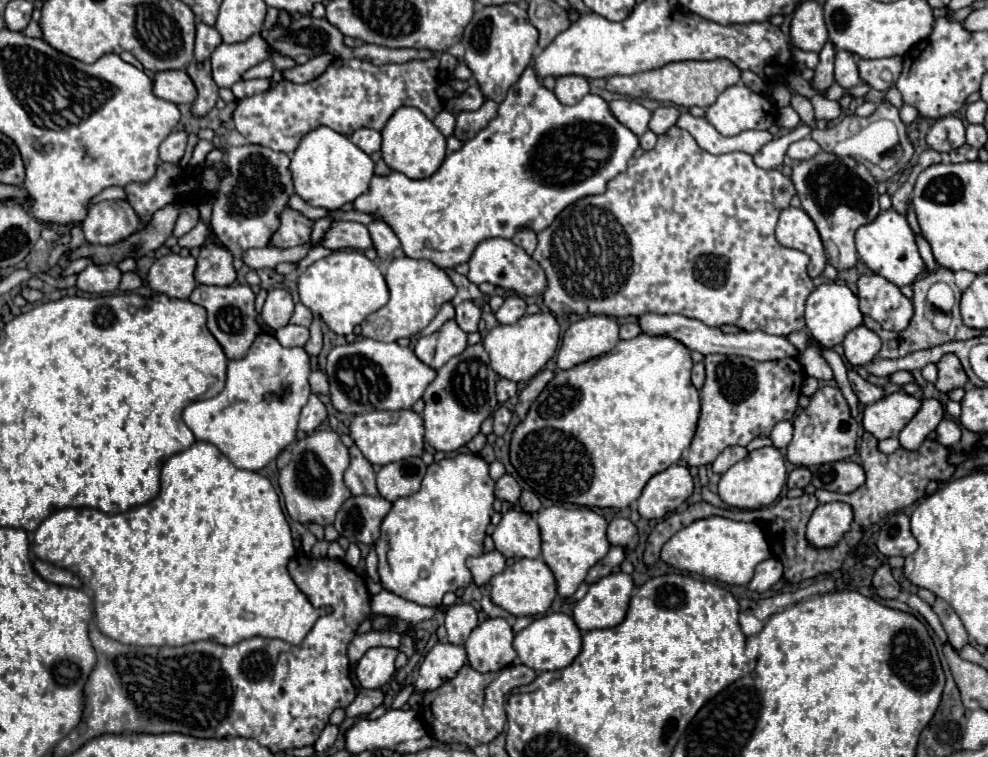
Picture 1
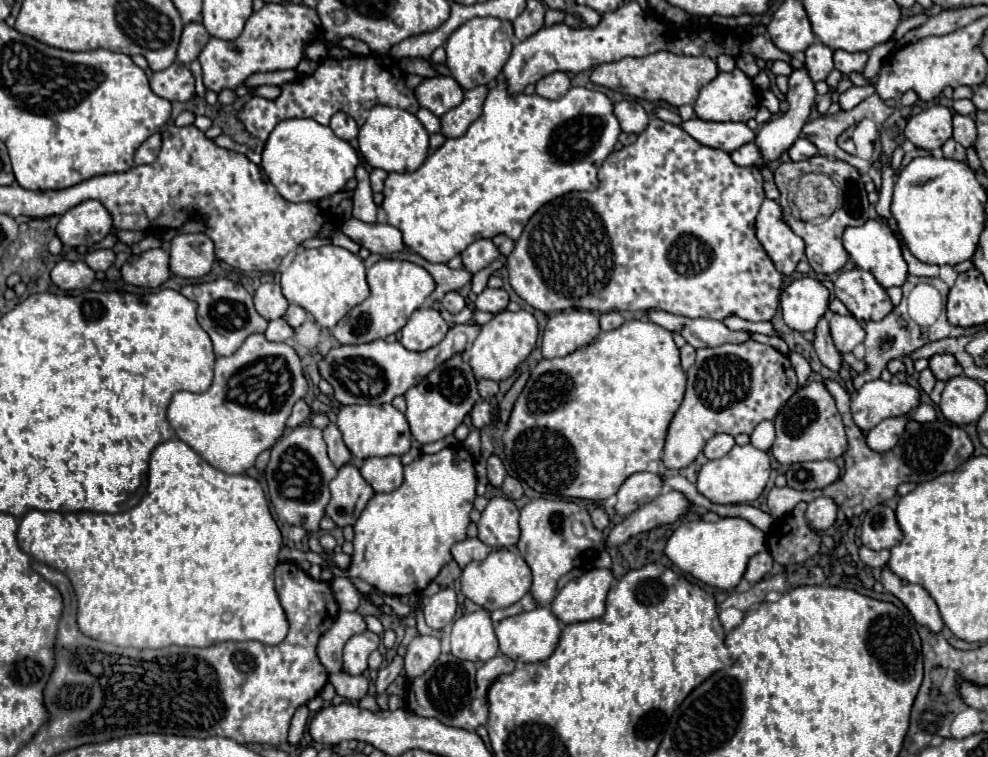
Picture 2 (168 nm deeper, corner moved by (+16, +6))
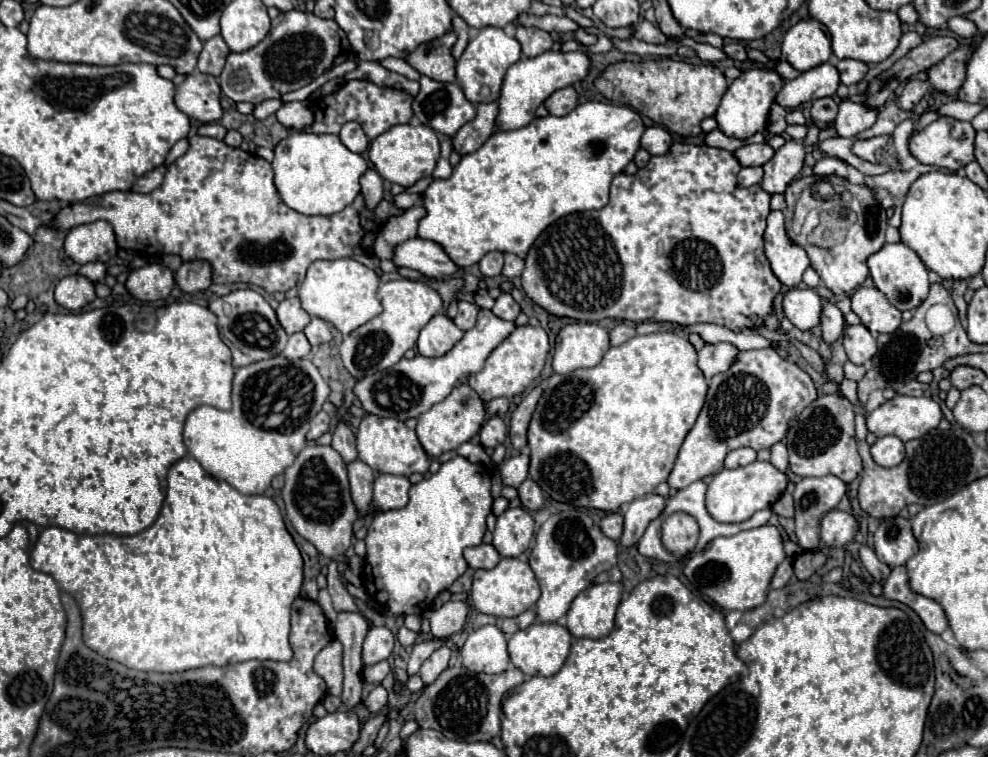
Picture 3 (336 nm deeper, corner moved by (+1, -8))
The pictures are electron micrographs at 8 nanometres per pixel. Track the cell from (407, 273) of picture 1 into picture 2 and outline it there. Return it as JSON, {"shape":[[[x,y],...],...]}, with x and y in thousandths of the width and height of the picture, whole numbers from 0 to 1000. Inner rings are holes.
{"shape":[[[389,341],[389,343],[381,346],[372,357],[370,373],[374,378],[374,391],[366,402],[358,404],[354,410],[354,415],[350,415],[338,431],[336,444],[342,449],[342,454],[372,454],[372,452],[391,446],[395,441],[401,441],[403,436],[407,436],[413,417],[419,410],[427,407],[431,394],[439,386],[437,365],[427,351],[421,351],[411,343]]]}

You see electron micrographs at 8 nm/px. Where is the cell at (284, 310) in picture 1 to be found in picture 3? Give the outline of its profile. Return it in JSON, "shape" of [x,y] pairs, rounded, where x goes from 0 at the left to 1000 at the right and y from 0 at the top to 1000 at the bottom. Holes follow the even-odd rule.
{"shape":[[[290,394],[290,396],[286,396],[278,412],[280,412],[282,428],[286,431],[286,436],[288,436],[290,441],[305,439],[305,436],[313,428],[313,423],[315,423],[313,415],[305,407],[305,402],[303,402],[301,394]]]}

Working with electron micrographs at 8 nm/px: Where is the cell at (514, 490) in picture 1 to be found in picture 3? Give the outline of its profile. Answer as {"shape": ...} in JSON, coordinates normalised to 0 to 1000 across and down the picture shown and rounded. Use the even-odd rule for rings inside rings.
{"shape":[[[525,600],[509,610],[507,616],[507,634],[511,642],[525,645],[525,639],[533,631],[533,616],[535,616],[535,602]]]}

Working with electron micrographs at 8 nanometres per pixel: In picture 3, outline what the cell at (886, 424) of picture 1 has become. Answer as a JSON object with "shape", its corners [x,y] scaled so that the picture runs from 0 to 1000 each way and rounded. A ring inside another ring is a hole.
{"shape":[[[906,523],[878,547],[878,565],[888,579],[904,573],[914,584],[920,584],[948,565],[952,552],[952,539],[942,526]]]}

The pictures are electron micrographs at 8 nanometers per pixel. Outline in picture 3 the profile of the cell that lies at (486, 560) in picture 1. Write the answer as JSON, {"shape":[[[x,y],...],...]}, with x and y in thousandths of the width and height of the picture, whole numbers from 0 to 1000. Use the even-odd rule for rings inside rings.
{"shape":[[[487,719],[487,721],[481,721],[481,724],[473,724],[469,729],[469,734],[471,734],[473,745],[479,753],[487,753],[487,750],[489,753],[497,753],[507,740],[505,729],[499,721],[495,721],[495,719]]]}

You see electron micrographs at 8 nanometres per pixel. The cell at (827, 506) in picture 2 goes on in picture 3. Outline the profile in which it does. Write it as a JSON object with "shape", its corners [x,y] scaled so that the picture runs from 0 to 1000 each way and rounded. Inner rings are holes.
{"shape":[[[841,674],[831,687],[831,713],[839,724],[851,724],[863,713],[867,703],[867,687],[853,674]]]}

